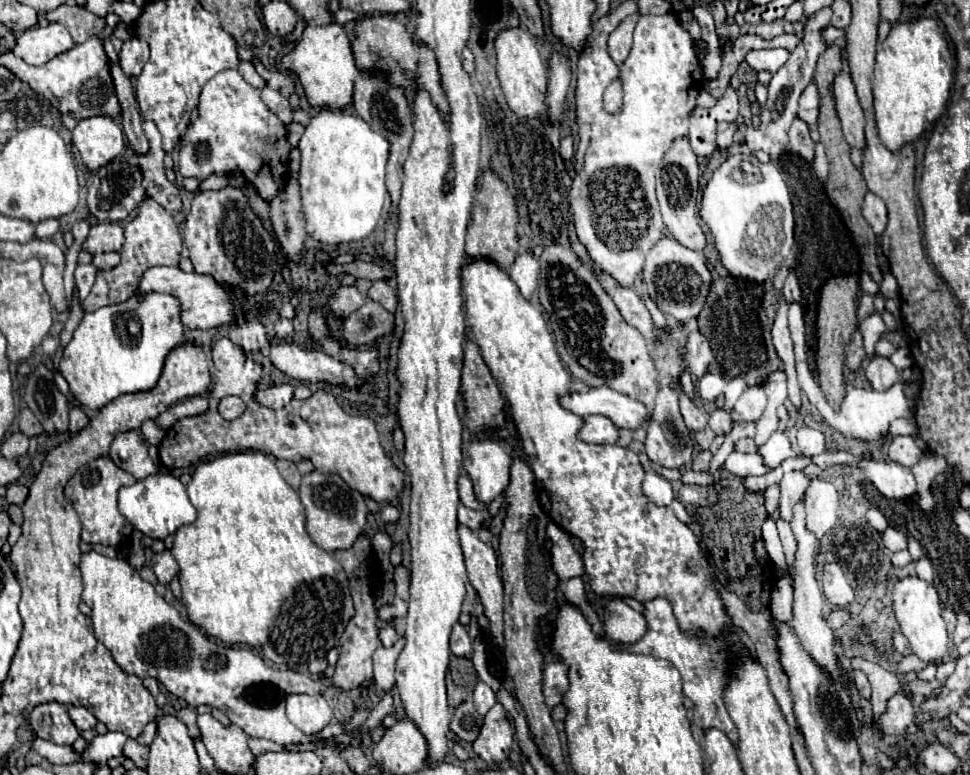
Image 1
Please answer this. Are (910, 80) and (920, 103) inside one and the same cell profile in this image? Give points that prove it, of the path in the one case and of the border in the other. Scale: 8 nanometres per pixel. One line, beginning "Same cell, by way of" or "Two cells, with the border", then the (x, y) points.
Same cell, by way of (913, 92)

